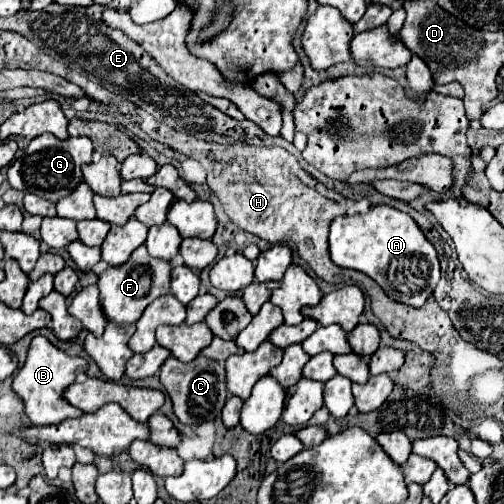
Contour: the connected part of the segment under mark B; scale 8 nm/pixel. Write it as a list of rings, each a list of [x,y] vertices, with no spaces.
[[[41,335],[33,337],[27,351],[27,359],[11,383],[15,395],[23,401],[23,413],[29,417],[29,421],[33,425],[49,425],[49,423],[61,423],[63,419],[81,415],[83,413],[81,409],[75,409],[63,399],[63,391],[71,383],[75,383],[77,375],[81,375],[85,369],[87,369],[87,361],[83,357],[71,357],[63,353]]]

